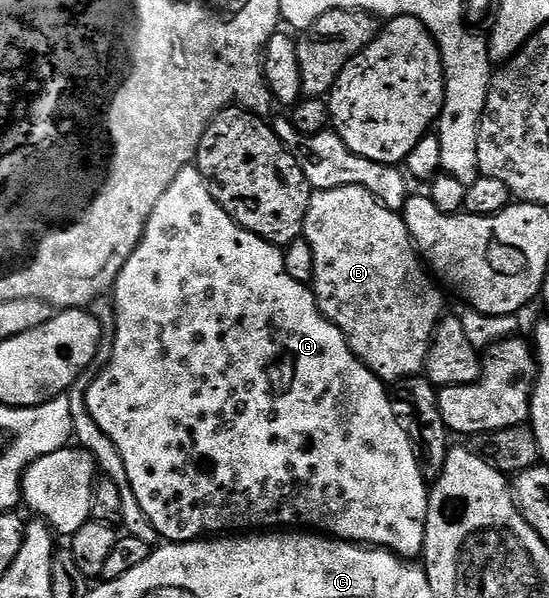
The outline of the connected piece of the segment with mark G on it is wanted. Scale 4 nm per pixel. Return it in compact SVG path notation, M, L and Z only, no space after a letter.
M196 167L181 169L179 175L175 175L171 187L167 187L167 191L163 191L163 199L159 199L159 203L155 203L155 211L151 211L149 222L145 225L141 241L135 247L131 259L127 259L123 271L119 271L117 284L111 290L112 297L113 309L117 312L117 334L113 337L113 350L110 351L109 357L107 356L105 361L103 375L99 375L99 379L95 379L95 383L91 383L91 387L85 392L87 395L87 407L91 411L95 423L99 423L99 427L103 427L103 431L111 439L111 443L115 443L115 447L119 447L119 455L123 455L123 463L127 467L127 479L131 479L131 487L135 490L135 499L143 511L146 522L150 526L153 524L153 529L159 536L165 537L161 539L169 543L180 543L182 541L205 539L210 535L233 535L238 531L277 531L282 527L304 527L309 531L320 531L322 534L334 539L388 549L389 552L396 553L397 556L406 559L417 559L422 556L425 548L425 520L427 519L427 507L429 506L430 486L427 484L425 476L421 474L421 468L417 462L419 453L415 448L414 438L411 436L410 430L403 424L399 413L399 418L397 418L397 413L393 410L395 401L391 396L390 390L389 393L385 390L388 389L386 382L377 378L353 354L347 339L339 331L339 327L332 325L321 314L317 306L317 296L314 295L312 288L306 282L291 279L291 275L285 266L284 252L278 246L271 244L269 241L264 241L262 237L252 233L250 229L242 227L238 221L234 221L232 215L214 199L213 189L209 182L205 180L205 176Z

